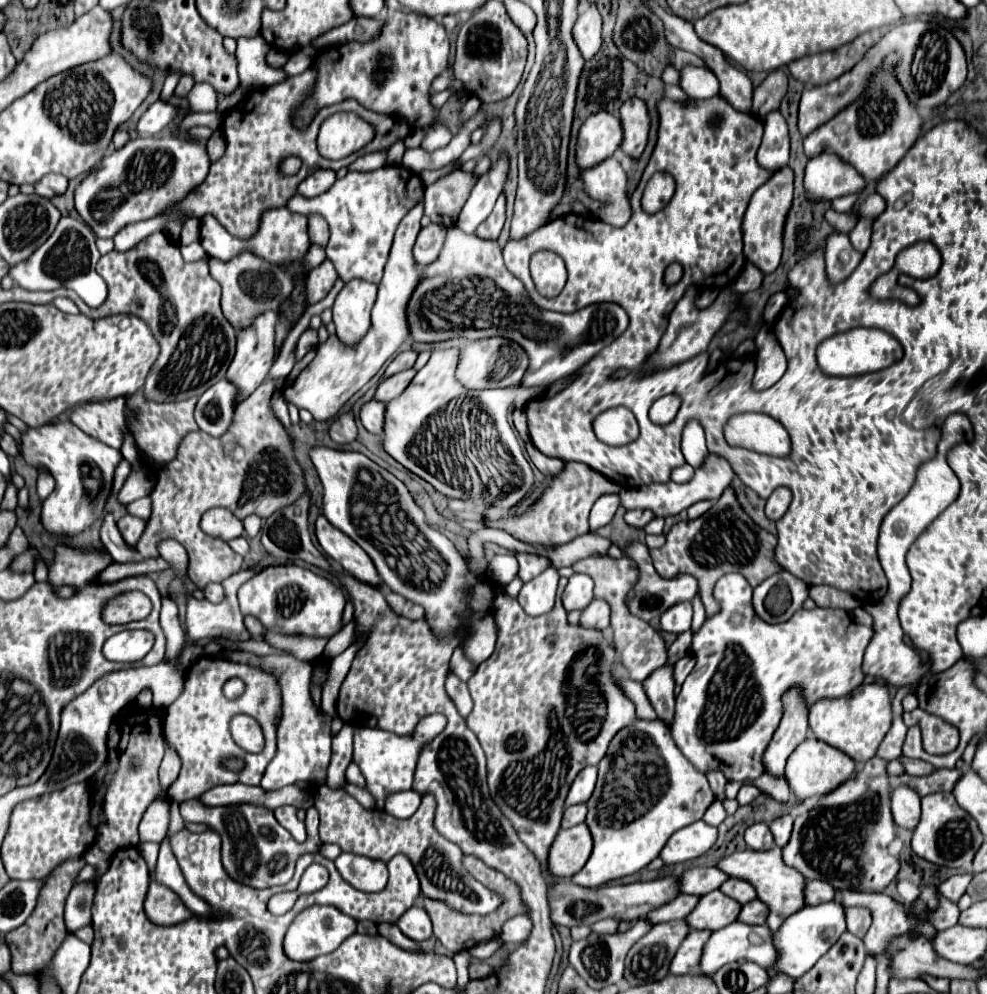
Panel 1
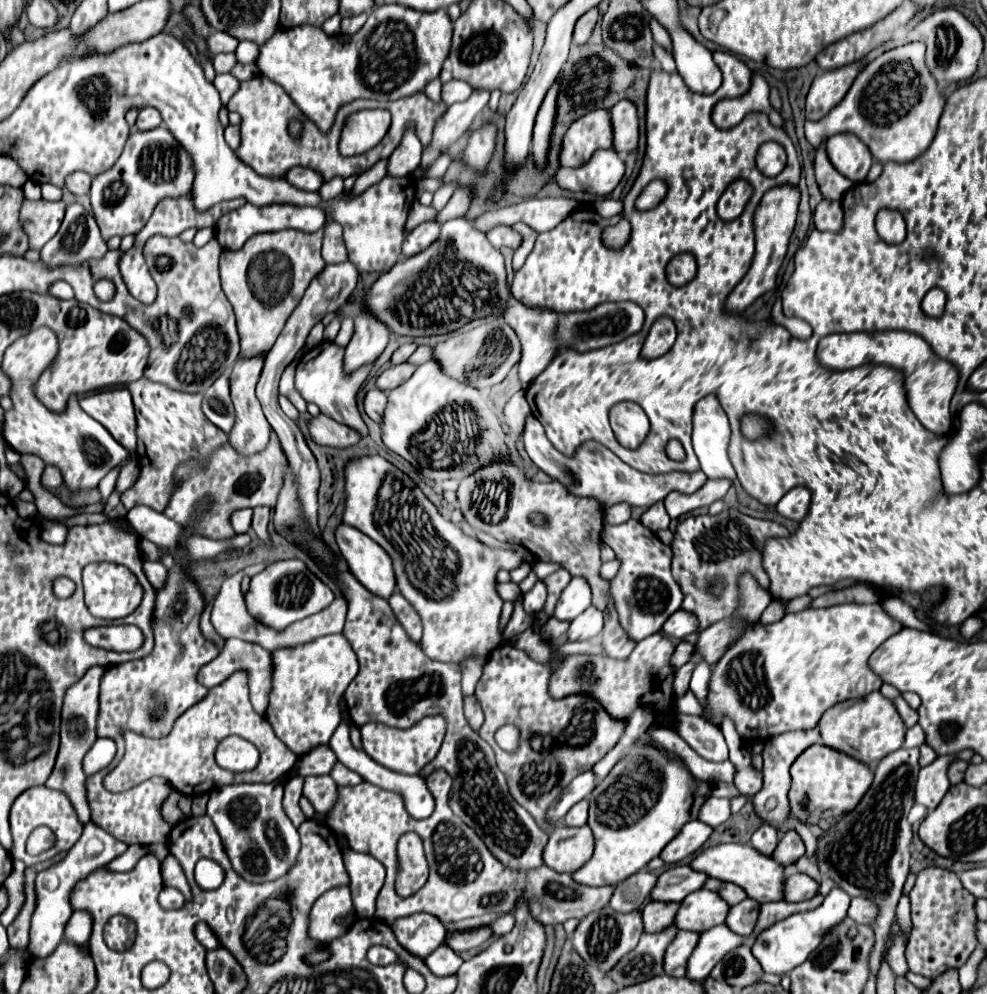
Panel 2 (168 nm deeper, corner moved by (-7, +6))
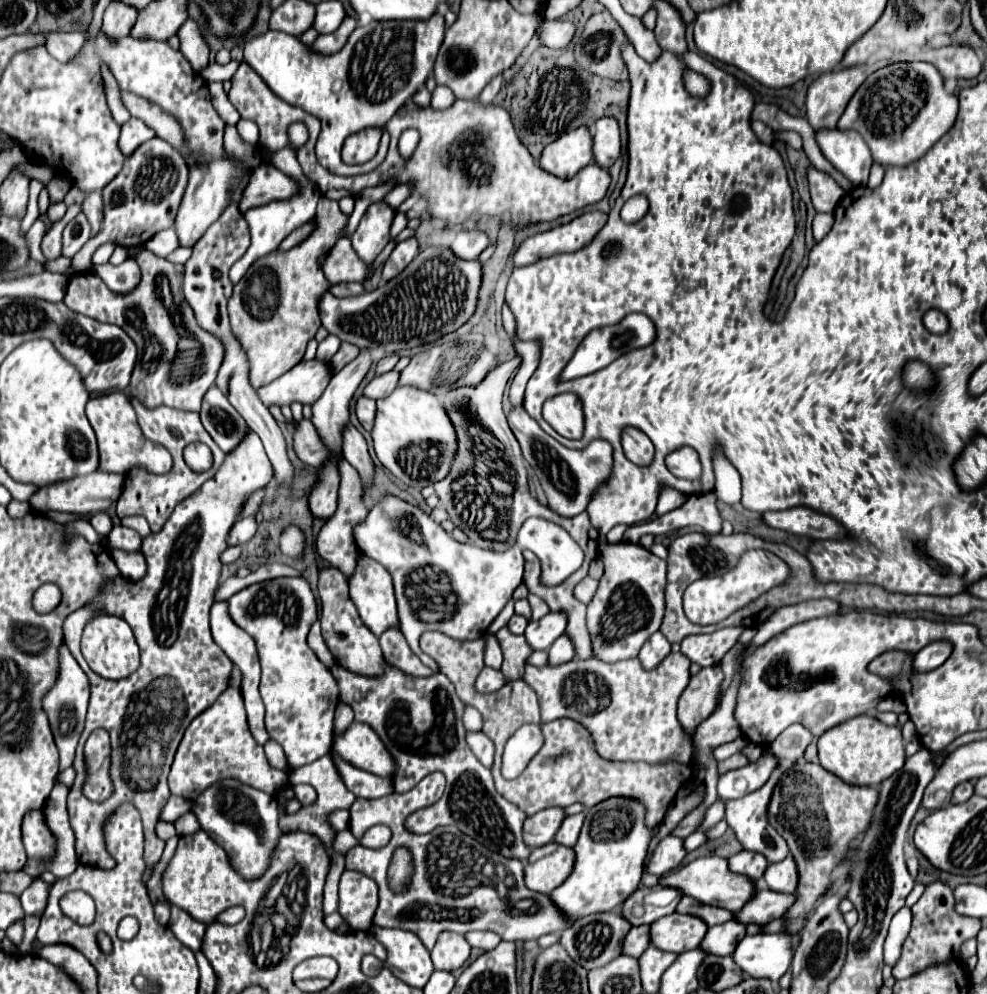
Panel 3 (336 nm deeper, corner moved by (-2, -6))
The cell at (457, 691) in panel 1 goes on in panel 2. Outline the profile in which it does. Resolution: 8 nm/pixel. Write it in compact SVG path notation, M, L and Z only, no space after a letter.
M474 695L464 697L464 715L466 715L466 719L468 719L468 725L470 725L474 731L478 731L480 725L482 725L482 721L484 721L484 715L482 715L480 703L478 703L478 699L476 699Z

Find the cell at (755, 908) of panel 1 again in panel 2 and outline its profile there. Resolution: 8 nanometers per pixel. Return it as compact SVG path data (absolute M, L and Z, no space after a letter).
M744 899L742 903L738 903L738 905L734 905L730 909L726 925L734 933L740 933L740 935L748 937L752 933L754 925L756 925L758 913L760 913L760 903L758 901L752 901L752 899Z

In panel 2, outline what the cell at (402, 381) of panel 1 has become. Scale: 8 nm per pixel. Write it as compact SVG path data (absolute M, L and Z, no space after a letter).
M400 363L400 365L388 367L388 369L382 371L380 377L376 379L376 387L388 393L388 391L400 387L404 381L408 381L414 371L416 371L416 365L412 365L412 363Z

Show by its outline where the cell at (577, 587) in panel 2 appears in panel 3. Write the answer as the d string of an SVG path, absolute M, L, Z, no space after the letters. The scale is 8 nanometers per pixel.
M547 613L541 621L531 621L525 629L527 645L533 651L547 651L551 643L563 635L565 621L567 617L563 617L563 613Z

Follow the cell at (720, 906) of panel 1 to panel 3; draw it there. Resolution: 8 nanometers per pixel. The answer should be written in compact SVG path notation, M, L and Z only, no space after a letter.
M667 915L655 921L649 929L651 945L661 951L671 953L685 953L691 949L697 949L707 933L707 925L691 915Z

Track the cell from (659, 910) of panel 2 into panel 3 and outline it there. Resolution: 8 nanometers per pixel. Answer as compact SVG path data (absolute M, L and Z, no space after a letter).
M647 925L641 927L631 927L631 931L627 933L625 941L623 941L623 955L629 957L639 957L649 945L647 945Z

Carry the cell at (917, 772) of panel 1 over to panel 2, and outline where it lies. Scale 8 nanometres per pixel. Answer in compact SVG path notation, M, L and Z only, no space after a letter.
M956 759L956 761L950 763L950 767L948 767L948 779L950 779L952 785L956 785L956 783L962 781L962 775L964 775L966 767L968 767L968 763L962 761L962 759Z

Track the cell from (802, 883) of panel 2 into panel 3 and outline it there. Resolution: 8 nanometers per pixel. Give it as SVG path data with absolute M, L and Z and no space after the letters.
M763 887L753 893L753 897L743 905L741 911L733 913L733 919L743 925L749 925L749 923L767 925L769 921L783 917L793 901L795 901L795 895L785 895L785 893L779 895Z

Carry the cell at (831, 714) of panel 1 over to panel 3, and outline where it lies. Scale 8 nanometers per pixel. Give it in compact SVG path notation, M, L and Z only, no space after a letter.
M859 715L843 725L823 733L817 741L819 761L823 769L837 775L849 785L879 787L881 781L891 777L905 765L905 745L899 727L889 727L871 715Z

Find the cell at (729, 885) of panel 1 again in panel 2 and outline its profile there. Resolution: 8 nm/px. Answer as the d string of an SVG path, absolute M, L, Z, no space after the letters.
M708 879L704 887L720 893L720 895L728 901L728 905L736 905L736 903L740 903L740 901L744 901L744 899L748 897L748 895L744 893L744 889L740 889L738 885L726 883L726 881L720 881L720 879Z

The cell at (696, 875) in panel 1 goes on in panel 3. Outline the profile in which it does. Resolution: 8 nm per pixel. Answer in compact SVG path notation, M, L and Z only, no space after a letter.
M661 885L637 889L625 903L623 903L623 917L631 925L651 925L663 915L675 913L675 905L679 903L681 893L675 889L667 889Z

